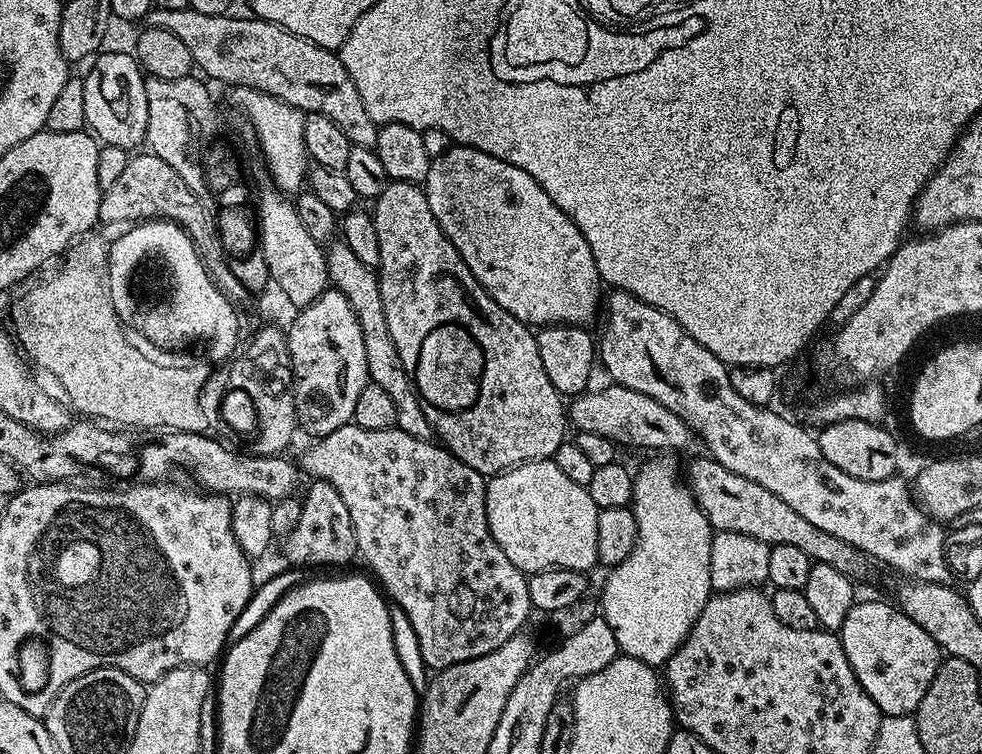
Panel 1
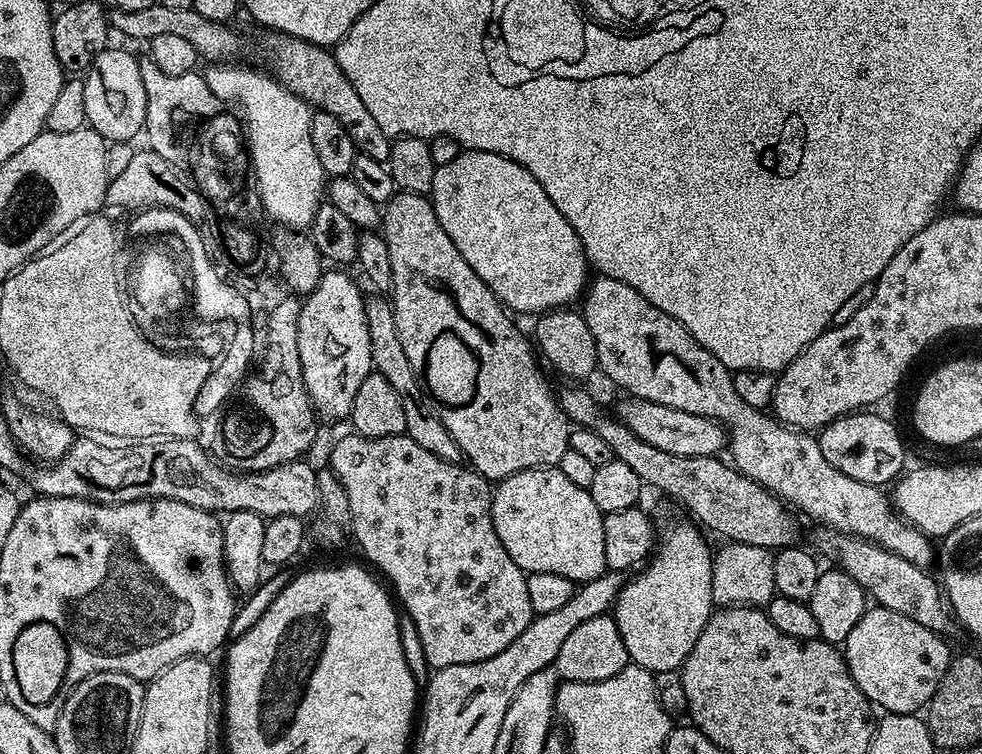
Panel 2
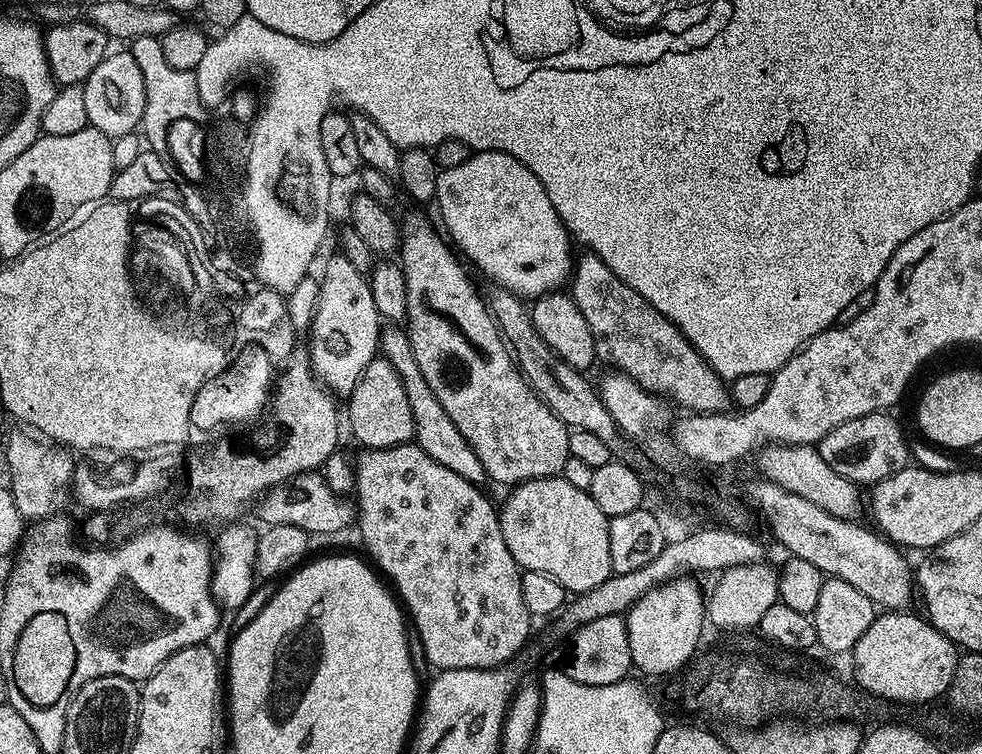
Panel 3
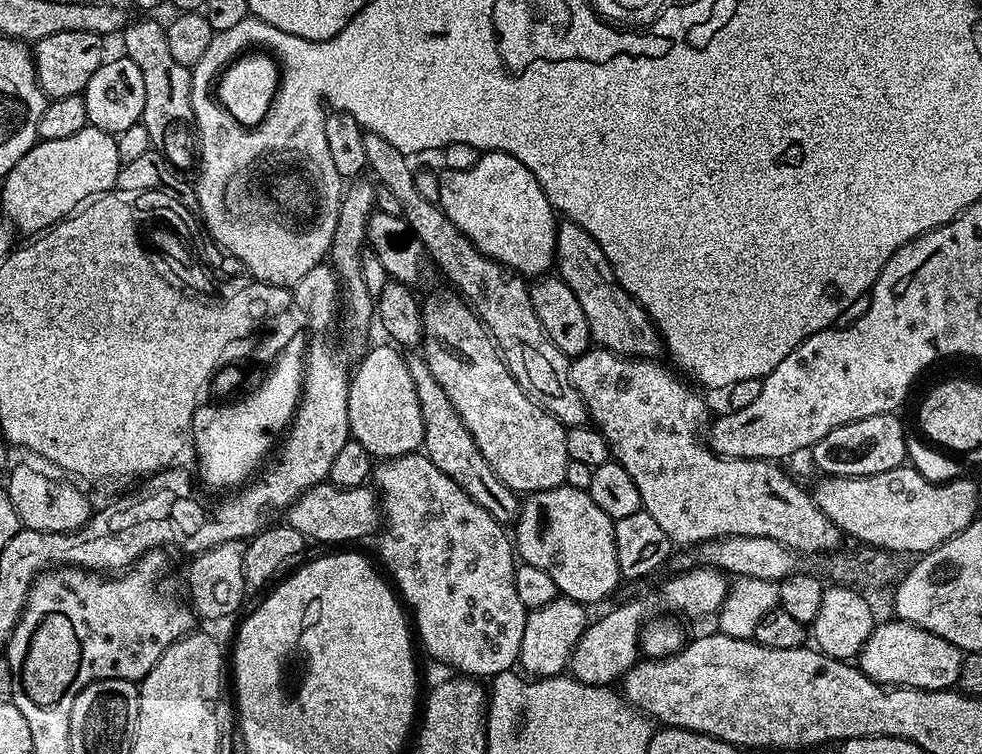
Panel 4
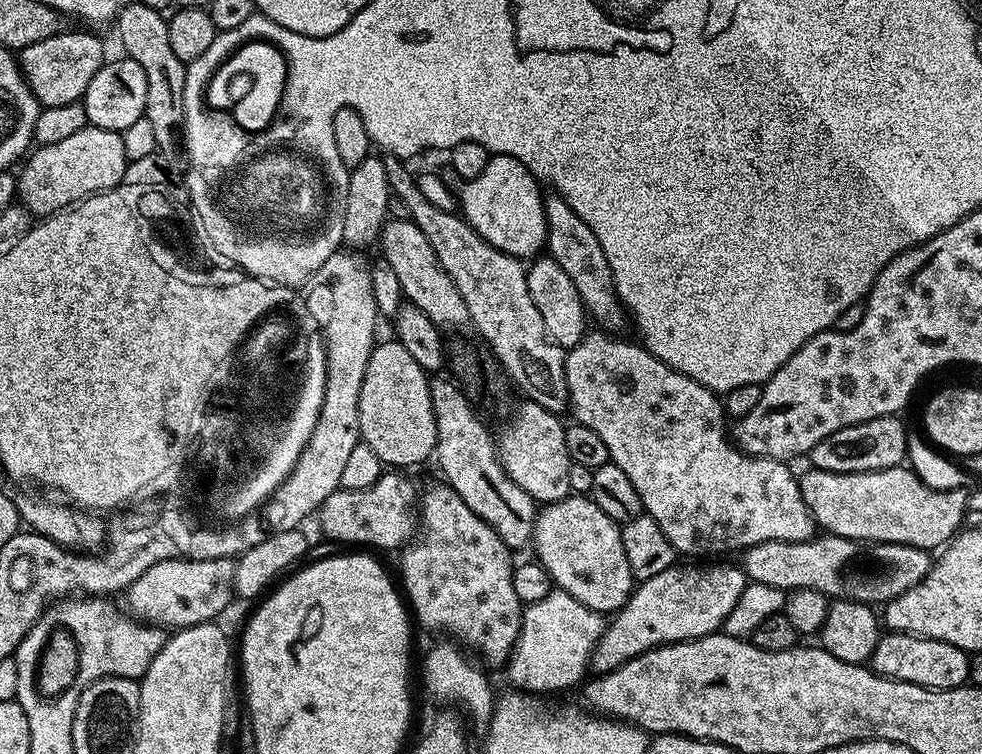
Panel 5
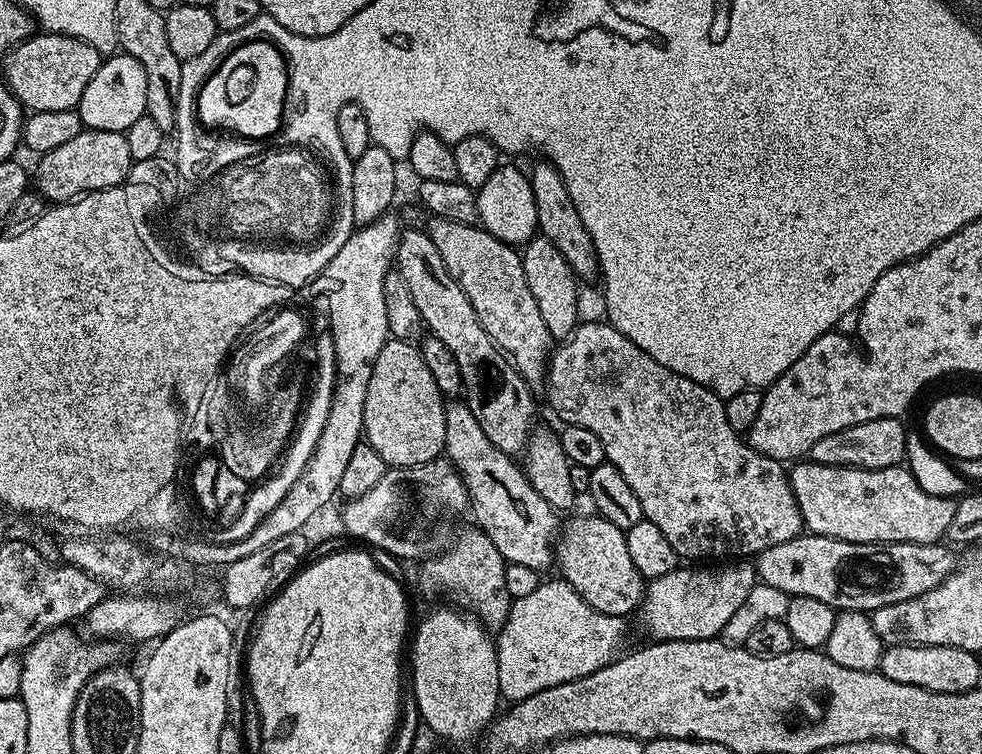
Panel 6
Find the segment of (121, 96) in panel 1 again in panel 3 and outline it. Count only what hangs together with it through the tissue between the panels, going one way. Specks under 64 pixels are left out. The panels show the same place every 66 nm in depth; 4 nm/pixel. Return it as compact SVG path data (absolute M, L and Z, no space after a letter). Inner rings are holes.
M131 51L117 54L113 57L105 56L90 74L90 78L83 83L86 94L86 114L91 127L102 134L115 138L127 132L136 132L140 126L140 119L144 113L144 87L142 86L142 70L138 70L138 62L134 62Z

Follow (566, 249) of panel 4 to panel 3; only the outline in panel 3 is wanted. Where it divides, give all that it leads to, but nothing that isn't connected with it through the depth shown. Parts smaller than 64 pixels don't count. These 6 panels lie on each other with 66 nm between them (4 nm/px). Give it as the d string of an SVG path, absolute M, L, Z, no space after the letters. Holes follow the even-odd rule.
M585 251L584 256L577 255L570 277L570 294L574 302L578 302L578 310L586 317L586 323L590 325L590 334L594 334L594 350L596 359L609 369L626 374L636 384L641 384L648 392L655 392L658 396L667 398L673 405L681 404L684 410L692 414L701 412L722 412L730 404L730 388L725 381L721 380L718 373L709 366L698 354L698 350L691 342L681 334L678 326L670 322L638 290L626 286L602 258L598 258L590 251Z

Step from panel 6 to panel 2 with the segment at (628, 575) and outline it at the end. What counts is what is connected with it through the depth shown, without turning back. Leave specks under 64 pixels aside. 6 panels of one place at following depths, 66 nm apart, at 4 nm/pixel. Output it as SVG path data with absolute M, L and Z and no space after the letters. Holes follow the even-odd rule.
M559 467L522 470L499 481L492 494L492 521L502 546L506 546L506 554L514 558L516 565L525 574L562 574L562 578L570 578L577 585L582 585L606 571L606 550L602 535L604 513L598 510L598 506L594 506L594 498L590 498L587 488L574 486L574 482L570 482L570 478L566 478Z

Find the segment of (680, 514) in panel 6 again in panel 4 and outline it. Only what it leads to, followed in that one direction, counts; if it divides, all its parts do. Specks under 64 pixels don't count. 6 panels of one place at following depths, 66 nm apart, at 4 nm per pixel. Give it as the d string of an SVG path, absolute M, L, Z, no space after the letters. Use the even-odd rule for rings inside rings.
M593 346L588 351L583 352L581 356L575 357L571 361L570 367L572 384L578 390L578 394L582 394L582 402L588 408L591 423L599 428L600 433L607 438L608 447L615 463L622 465L626 474L630 474L630 478L634 478L634 486L638 486L643 511L648 512L650 518L654 518L654 522L658 522L658 526L662 526L662 530L666 530L666 534L672 540L673 545L695 546L705 544L707 540L717 540L723 536L753 536L754 538L774 538L774 542L782 542L785 548L790 548L797 554L803 554L803 552L835 553L841 547L842 533L838 525L830 522L830 518L826 518L826 514L822 514L822 510L818 510L818 506L812 501L811 491L807 487L805 489L799 488L780 469L781 465L779 463L771 460L730 460L727 456L719 456L718 453L713 452L707 443L702 442L702 429L705 427L704 415L708 412L703 398L690 385L683 384L670 369L663 368L662 365L656 363L660 362L652 358L619 356L617 352Z

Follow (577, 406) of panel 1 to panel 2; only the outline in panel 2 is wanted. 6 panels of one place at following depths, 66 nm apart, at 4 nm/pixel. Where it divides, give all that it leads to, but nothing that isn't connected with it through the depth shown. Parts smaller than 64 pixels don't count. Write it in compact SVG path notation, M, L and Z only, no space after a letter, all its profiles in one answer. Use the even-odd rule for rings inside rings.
M624 398L616 408L615 415L642 442L666 450L675 456L720 456L726 448L726 429L710 418L698 414L686 414L686 410L674 410L674 406L662 406L658 402Z

